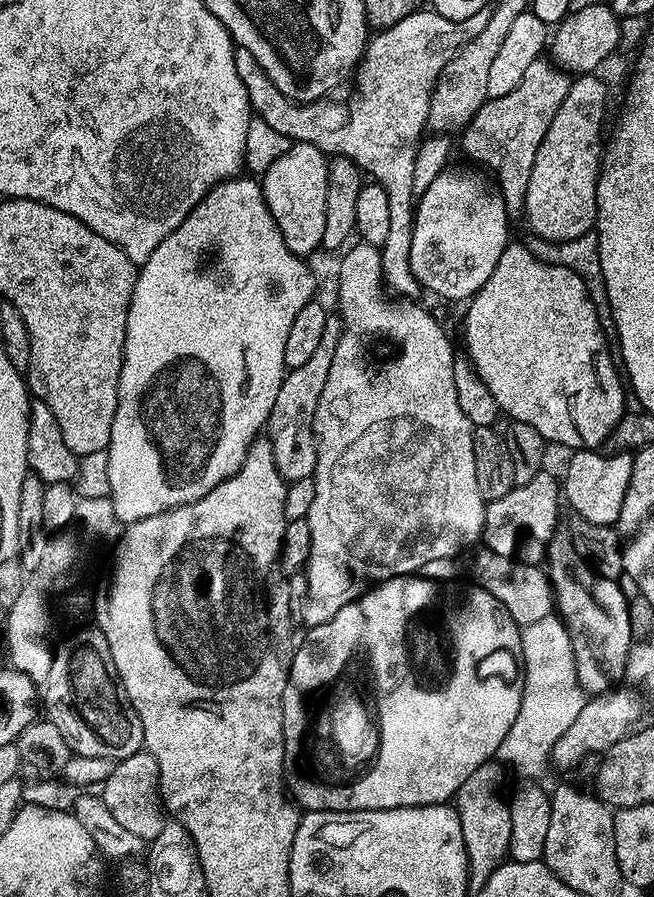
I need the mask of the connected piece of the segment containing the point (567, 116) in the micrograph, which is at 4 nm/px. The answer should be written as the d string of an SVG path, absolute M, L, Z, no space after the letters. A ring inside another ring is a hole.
M580 74L580 75L577 75L577 76L576 76L576 77L575 77L575 79L573 79L573 82L572 82L572 85L571 85L571 86L570 86L570 90L569 90L569 91L568 91L568 93L567 93L567 94L566 94L566 98L562 98L562 106L558 106L558 114L554 114L554 122L550 122L550 130L546 130L546 138L542 138L542 146L538 146L538 155L536 155L536 156L535 156L535 157L534 157L534 170L530 170L530 186L526 186L526 198L525 198L525 199L524 199L524 210L523 210L523 213L522 213L522 216L523 216L523 219L525 219L525 218L526 218L526 219L528 219L528 228L529 228L529 230L530 230L530 231L532 231L532 233L531 233L531 235L532 235L532 236L533 236L533 237L536 237L536 238L539 238L539 239L542 239L542 240L552 240L552 241L553 241L553 242L555 242L555 243L556 243L556 244L557 244L557 243L558 243L558 242L566 242L566 241L567 241L567 240L569 240L569 239L570 239L570 238L578 238L578 237L579 237L579 236L581 236L581 235L582 235L582 234L586 234L586 233L587 233L587 232L590 232L590 231L593 231L593 228L594 228L594 225L595 225L595 222L596 222L596 183L597 183L597 182L598 182L598 178L599 178L599 177L600 177L600 160L599 160L599 159L596 159L596 157L599 157L599 156L600 156L600 155L601 155L601 152L602 152L602 140L601 140L601 144L600 144L600 127L602 127L602 126L603 126L603 124L604 124L604 99L606 99L606 98L607 98L607 96L608 96L608 88L607 88L607 86L606 86L606 85L604 85L604 84L603 84L603 82L602 82L602 81L600 81L600 80L599 80L599 78L598 78L598 76L599 76L599 75L596 75L596 74ZM568 156L596 156L596 157L595 157L595 158L594 158L594 160L568 160Z

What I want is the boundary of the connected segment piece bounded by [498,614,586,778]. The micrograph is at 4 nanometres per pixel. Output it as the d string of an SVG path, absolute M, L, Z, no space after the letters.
M559 615L542 618L542 622L523 625L520 633L524 669L524 689L518 718L510 726L510 734L502 738L498 756L520 778L543 777L544 767L549 767L554 742L570 730L570 725L586 707L586 695L575 673L575 654L571 636Z

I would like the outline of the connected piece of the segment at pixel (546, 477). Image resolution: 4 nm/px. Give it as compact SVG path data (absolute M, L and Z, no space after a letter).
M541 469L530 482L512 488L502 498L485 505L484 535L485 547L503 557L510 557L526 564L541 563L543 556L556 532L562 504L562 488L559 479Z

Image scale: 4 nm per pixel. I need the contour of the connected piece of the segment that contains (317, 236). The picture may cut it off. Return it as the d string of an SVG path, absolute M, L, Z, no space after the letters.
M293 142L290 150L286 150L270 170L262 173L264 198L274 222L278 230L282 230L282 238L286 238L286 246L301 258L308 258L322 245L322 230L326 226L328 161L329 157L318 146Z

